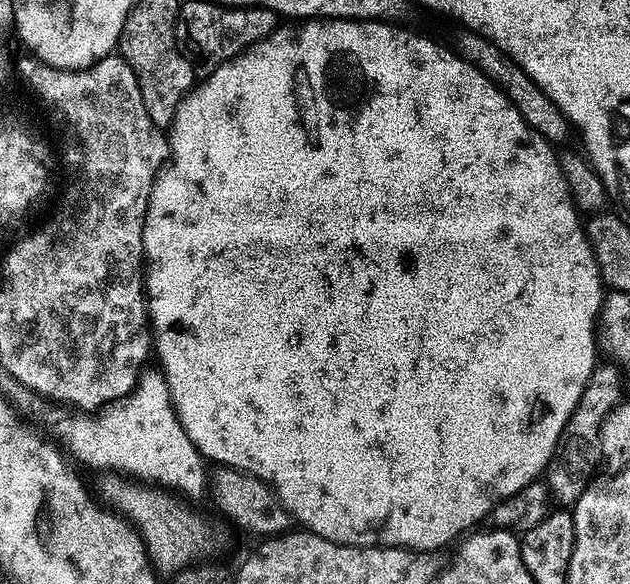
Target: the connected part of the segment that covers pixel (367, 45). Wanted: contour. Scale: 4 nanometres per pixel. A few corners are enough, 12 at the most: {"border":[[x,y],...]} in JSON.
{"border":[[276,26],[175,106],[145,306],[206,460],[435,553],[605,284],[452,48]]}

